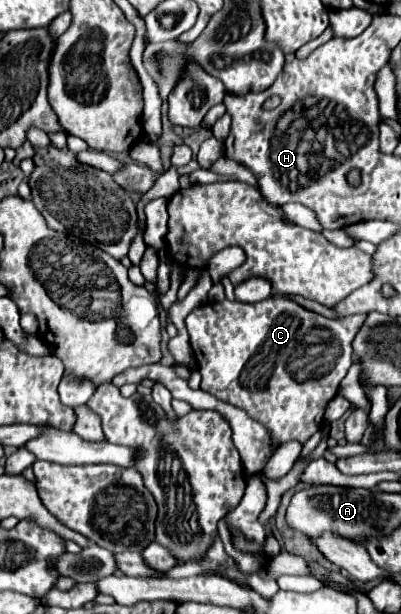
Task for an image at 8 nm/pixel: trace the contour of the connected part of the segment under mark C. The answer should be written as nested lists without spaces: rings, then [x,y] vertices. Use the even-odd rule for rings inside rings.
[[[268,297],[258,303],[208,301],[186,317],[192,353],[202,375],[202,389],[214,397],[244,409],[252,419],[266,425],[274,443],[306,443],[318,429],[328,401],[338,393],[338,385],[352,365],[352,339],[363,325],[366,313],[354,314],[338,321],[316,315],[292,299]]]

